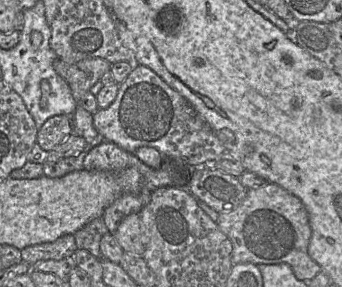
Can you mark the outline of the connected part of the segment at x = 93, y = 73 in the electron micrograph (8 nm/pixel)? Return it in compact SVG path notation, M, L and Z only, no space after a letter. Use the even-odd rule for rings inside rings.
M88 58L75 63L66 63L60 59L54 62L54 69L68 83L77 102L111 66L110 62L102 58Z

